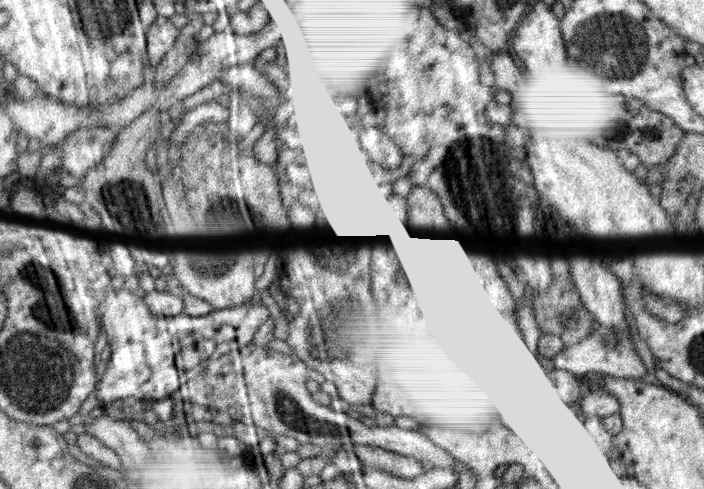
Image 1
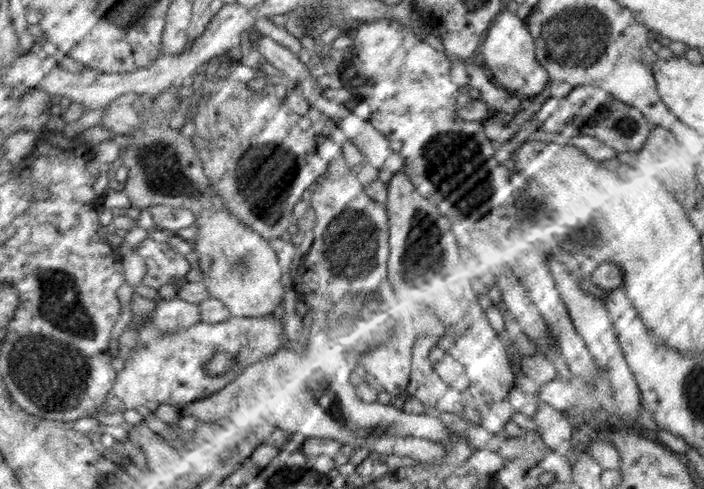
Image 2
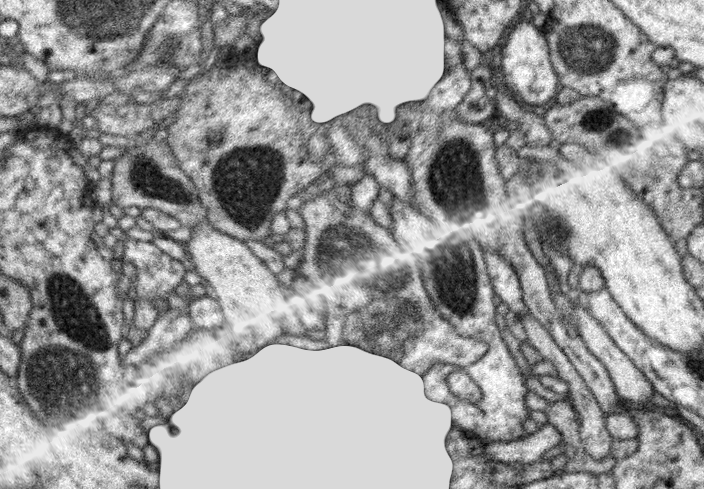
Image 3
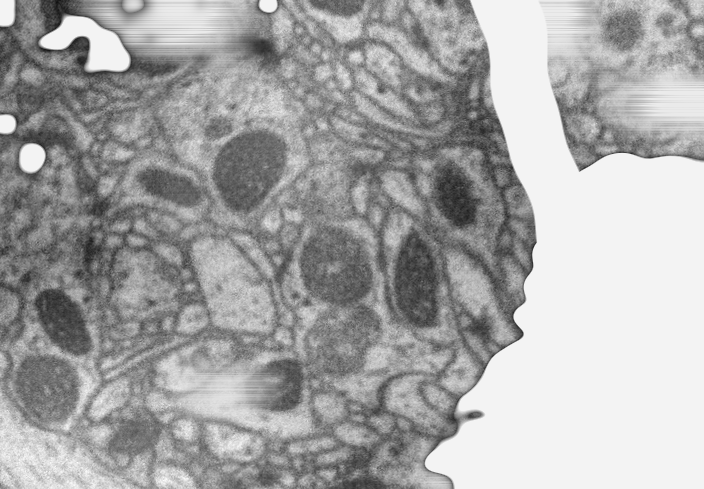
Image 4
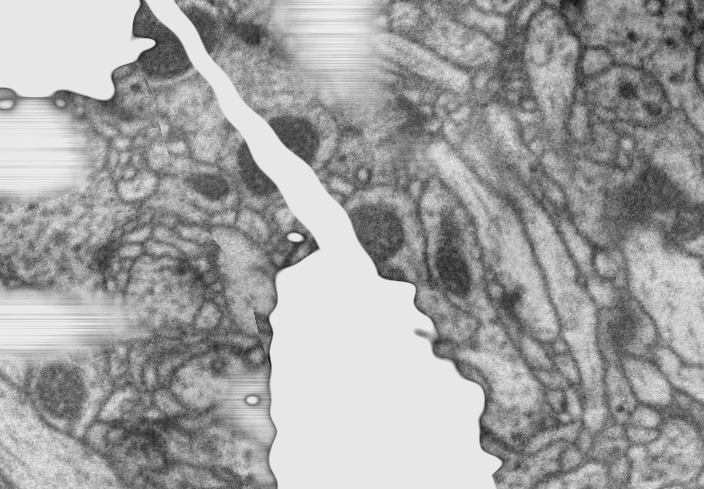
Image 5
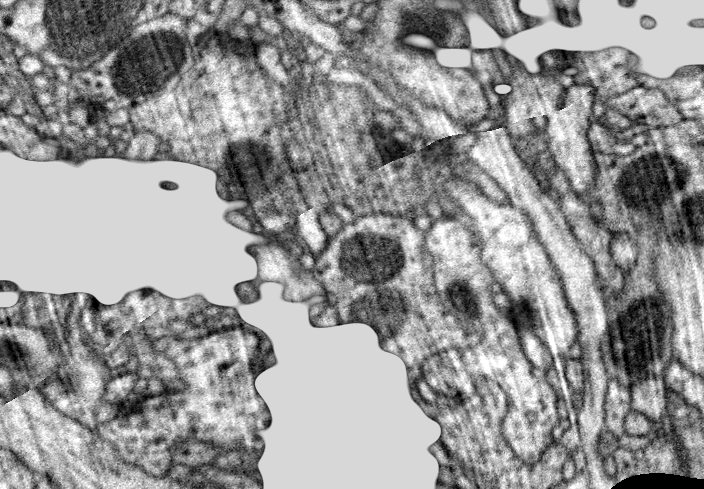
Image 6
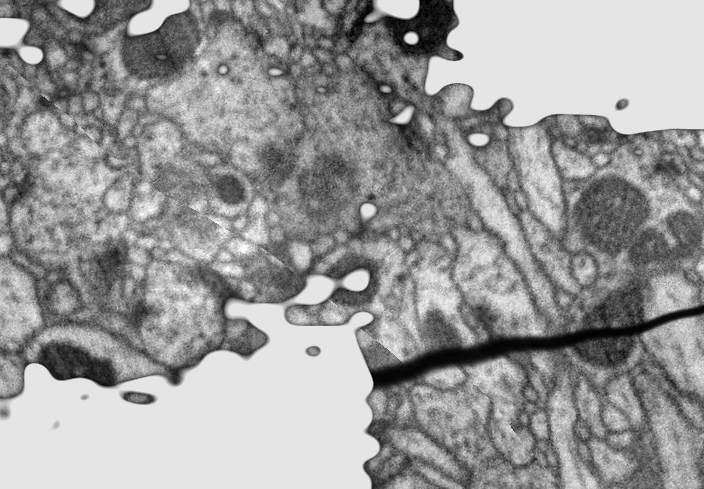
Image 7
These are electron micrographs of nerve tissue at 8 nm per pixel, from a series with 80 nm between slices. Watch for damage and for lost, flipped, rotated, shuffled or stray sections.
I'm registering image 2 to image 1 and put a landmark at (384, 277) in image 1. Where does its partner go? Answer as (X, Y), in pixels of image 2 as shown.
(396, 277)

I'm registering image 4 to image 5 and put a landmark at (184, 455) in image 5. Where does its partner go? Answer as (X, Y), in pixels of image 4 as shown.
(165, 441)

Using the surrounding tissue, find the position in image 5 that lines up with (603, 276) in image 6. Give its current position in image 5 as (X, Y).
(587, 278)

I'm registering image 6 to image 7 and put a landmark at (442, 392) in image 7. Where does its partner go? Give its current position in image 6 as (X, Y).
(463, 400)

